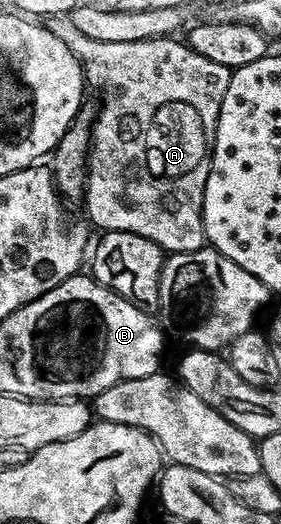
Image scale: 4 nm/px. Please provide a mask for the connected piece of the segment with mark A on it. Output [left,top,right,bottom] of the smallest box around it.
[44,16,232,253]

